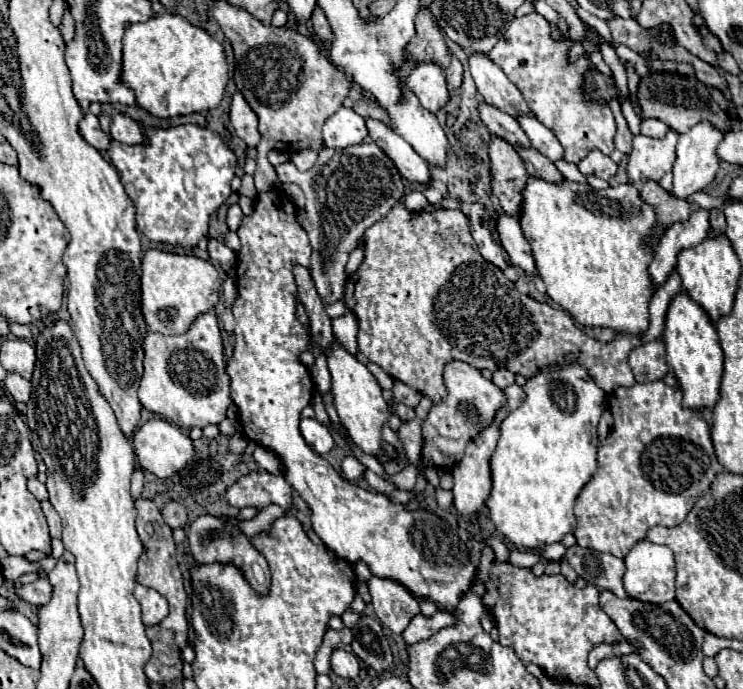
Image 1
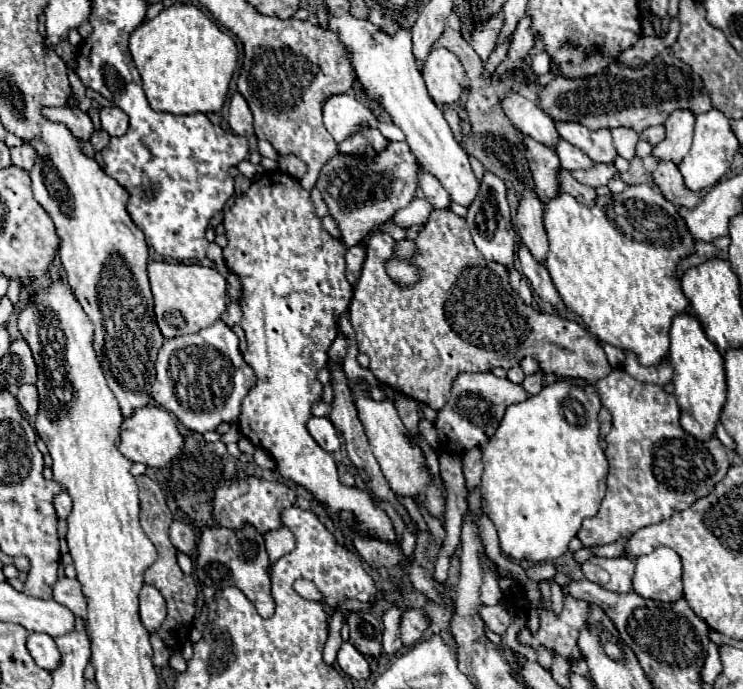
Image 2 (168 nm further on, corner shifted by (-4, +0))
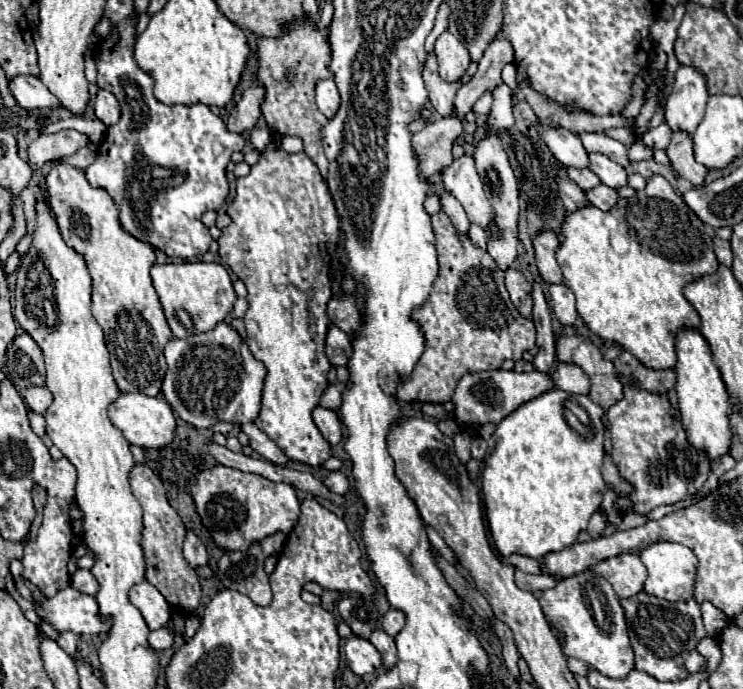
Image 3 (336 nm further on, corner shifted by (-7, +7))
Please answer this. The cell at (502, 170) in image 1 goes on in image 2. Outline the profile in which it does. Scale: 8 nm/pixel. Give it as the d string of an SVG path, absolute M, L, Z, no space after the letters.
M523 189L515 217L515 229L533 257L545 261L549 245L543 229L543 203L539 201L535 189Z

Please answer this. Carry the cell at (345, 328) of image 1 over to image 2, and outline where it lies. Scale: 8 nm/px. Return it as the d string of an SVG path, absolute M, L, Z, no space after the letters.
M339 333L339 337L337 337L337 339L333 341L333 345L329 347L329 355L331 355L331 359L335 359L335 361L343 361L345 353L347 353L347 337L345 337L343 333Z

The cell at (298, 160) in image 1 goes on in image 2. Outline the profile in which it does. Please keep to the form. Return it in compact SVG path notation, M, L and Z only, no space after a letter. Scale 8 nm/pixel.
M287 155L287 157L279 157L279 169L295 179L301 179L307 173L307 165L303 165L303 161L295 155Z

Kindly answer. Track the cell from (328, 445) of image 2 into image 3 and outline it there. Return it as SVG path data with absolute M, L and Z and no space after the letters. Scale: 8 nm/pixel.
M316 406L312 412L312 418L314 418L314 424L318 426L318 430L322 432L322 436L330 444L338 444L342 440L342 422L334 410Z

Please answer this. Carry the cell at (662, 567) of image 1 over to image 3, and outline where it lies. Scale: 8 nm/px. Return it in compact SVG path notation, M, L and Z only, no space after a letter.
M656 542L650 548L640 552L640 560L648 568L648 580L644 584L644 592L664 598L670 602L679 602L694 598L694 582L696 582L696 570L698 560L694 558L694 552L682 544L674 542Z

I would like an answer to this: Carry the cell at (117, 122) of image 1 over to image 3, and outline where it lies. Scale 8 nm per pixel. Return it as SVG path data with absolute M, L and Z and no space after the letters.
M98 90L94 100L94 112L98 120L102 120L106 126L112 126L120 118L120 104L108 90Z

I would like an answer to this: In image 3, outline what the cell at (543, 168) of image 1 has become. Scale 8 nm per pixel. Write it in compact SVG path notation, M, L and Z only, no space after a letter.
M606 184L596 186L594 190L586 192L586 196L588 196L588 200L590 200L592 206L596 206L596 208L600 208L604 212L612 210L618 204L618 200L620 200L620 194L616 190L612 190L610 186L606 186Z

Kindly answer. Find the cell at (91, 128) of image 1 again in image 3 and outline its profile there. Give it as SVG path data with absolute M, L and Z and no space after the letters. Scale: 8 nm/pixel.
M22 74L8 80L10 94L14 96L16 104L26 110L56 110L60 102L50 94L50 90L40 82L40 78Z

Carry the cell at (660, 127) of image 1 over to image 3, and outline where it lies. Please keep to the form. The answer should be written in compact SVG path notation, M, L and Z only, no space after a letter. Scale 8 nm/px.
M662 122L660 126L648 130L648 134L644 136L644 144L652 146L652 148L660 148L660 150L666 150L666 146L670 144L670 136L672 136L672 130L670 126L666 126L666 122Z

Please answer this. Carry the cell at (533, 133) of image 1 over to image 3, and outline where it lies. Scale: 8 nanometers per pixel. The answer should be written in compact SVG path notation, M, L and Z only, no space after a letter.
M590 154L590 170L602 180L602 184L606 184L610 188L618 190L618 188L628 186L626 170L604 154Z

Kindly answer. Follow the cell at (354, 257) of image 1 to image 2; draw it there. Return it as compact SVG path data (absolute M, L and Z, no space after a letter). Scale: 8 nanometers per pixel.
M415 197L405 209L399 209L399 211L391 217L389 223L395 225L395 227L401 227L401 229L413 227L413 225L419 225L419 223L425 223L431 211L433 211L433 205L431 205L427 199Z

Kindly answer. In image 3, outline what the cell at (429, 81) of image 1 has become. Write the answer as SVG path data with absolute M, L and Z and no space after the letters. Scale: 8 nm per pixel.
M448 30L436 38L434 52L440 66L440 76L446 82L456 82L464 74L464 70L470 66L468 50Z

